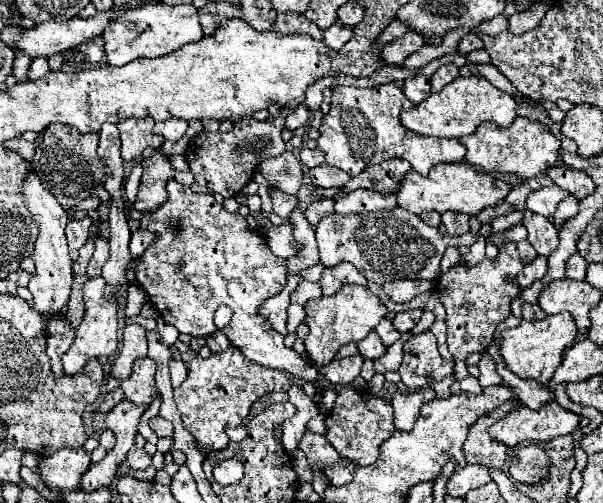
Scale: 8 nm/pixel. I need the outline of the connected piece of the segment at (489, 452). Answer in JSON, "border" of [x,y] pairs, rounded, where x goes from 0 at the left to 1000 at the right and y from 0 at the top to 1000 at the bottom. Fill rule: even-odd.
{"border":[[[842,765],[842,773],[849,777],[849,797],[836,801],[833,809],[826,809],[823,817],[803,825],[799,833],[793,833],[776,861],[776,873],[769,881],[769,909],[773,909],[773,924],[789,924],[799,920],[806,928],[823,928],[833,932],[836,928],[839,909],[842,909],[842,889],[831,879],[818,873],[806,855],[813,845],[819,845],[823,837],[829,837],[836,825],[842,825],[846,817],[852,817],[856,809],[862,809],[866,801],[856,789],[856,777]]]}

